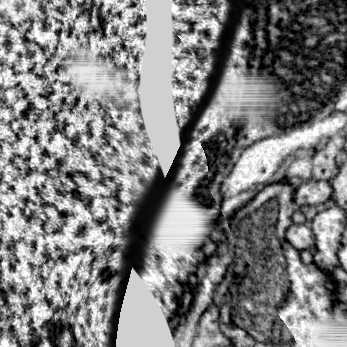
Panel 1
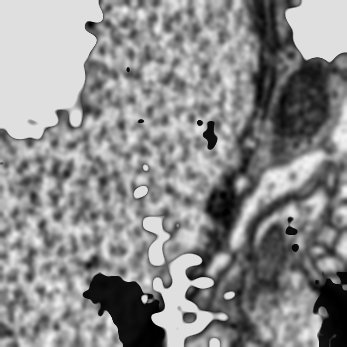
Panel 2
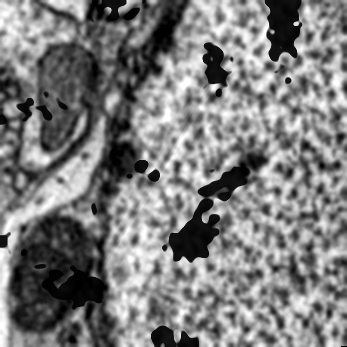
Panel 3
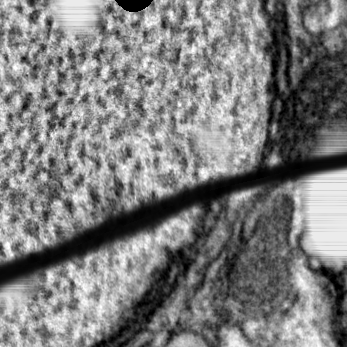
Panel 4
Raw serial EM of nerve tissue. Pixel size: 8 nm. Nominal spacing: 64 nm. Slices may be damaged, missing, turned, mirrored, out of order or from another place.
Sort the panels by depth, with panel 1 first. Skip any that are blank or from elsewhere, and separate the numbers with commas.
1, 4, 3, 2

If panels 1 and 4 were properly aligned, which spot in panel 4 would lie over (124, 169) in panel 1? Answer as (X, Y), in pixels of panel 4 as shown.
(104, 160)

